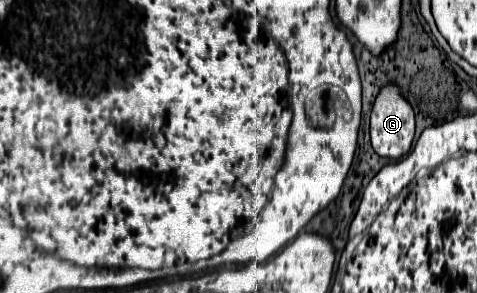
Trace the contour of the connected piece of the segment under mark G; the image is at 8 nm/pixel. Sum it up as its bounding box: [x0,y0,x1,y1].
[370,85,414,159]

